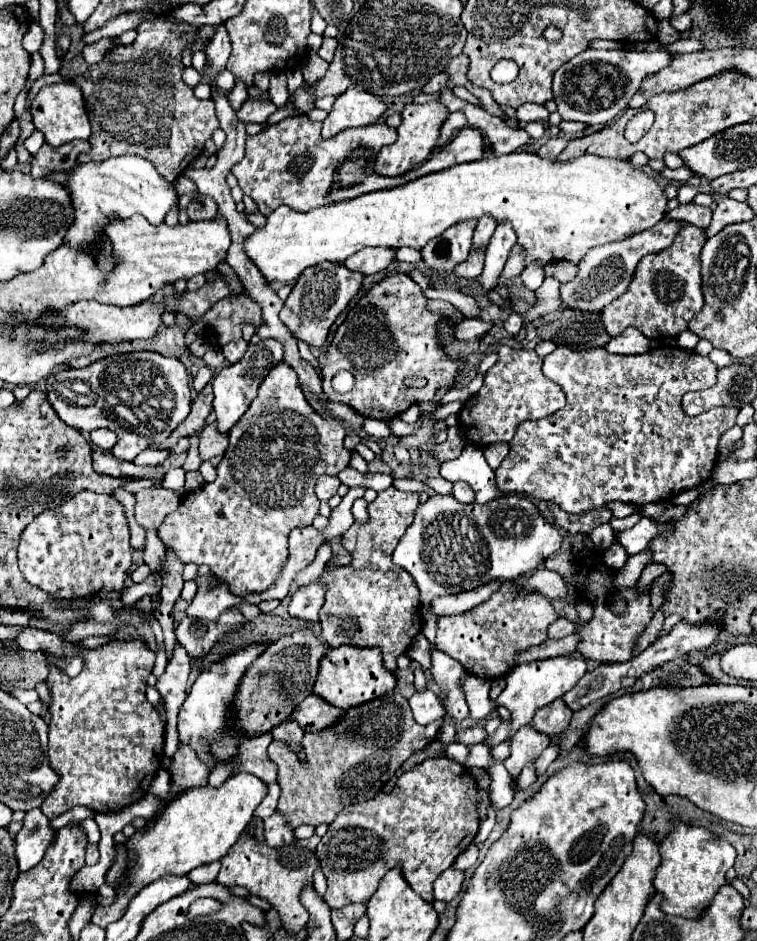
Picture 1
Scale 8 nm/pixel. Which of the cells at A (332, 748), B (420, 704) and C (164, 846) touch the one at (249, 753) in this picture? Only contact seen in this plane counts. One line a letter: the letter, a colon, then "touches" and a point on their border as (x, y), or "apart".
A: touches (272, 761)
B: apart
C: touches (252, 774)

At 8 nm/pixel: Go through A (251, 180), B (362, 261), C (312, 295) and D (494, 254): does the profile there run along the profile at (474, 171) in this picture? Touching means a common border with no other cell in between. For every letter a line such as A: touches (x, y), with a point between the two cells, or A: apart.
A: touches (296, 210)
B: touches (364, 249)
C: touches (317, 265)
D: touches (512, 227)

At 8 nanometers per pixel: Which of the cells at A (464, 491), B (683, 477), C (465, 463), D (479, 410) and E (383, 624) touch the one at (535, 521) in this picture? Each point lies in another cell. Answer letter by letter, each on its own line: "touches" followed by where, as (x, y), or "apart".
A: touches (459, 500)
B: touches (518, 494)
C: touches (489, 500)
D: apart
E: touches (401, 566)

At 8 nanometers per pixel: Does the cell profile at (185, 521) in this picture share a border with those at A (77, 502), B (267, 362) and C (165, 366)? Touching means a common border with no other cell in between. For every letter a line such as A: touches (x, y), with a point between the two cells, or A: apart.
A: apart
B: touches (256, 395)
C: apart

